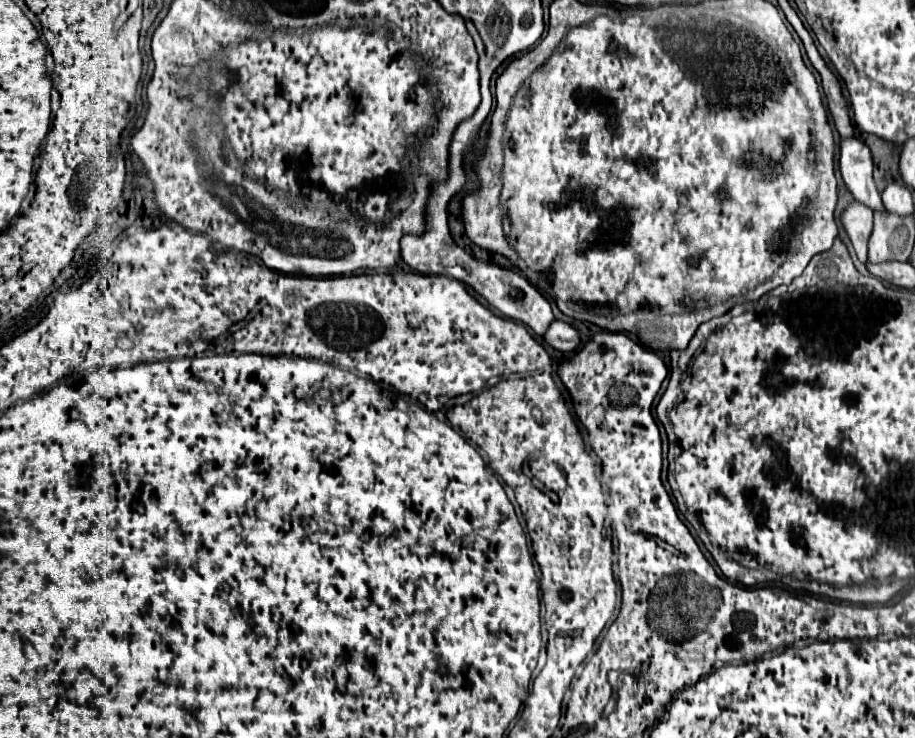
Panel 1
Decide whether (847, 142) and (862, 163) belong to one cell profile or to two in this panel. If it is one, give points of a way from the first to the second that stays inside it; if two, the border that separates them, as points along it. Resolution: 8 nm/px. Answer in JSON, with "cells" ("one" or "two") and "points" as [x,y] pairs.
{"cells":"one","points":[[849,163]]}

